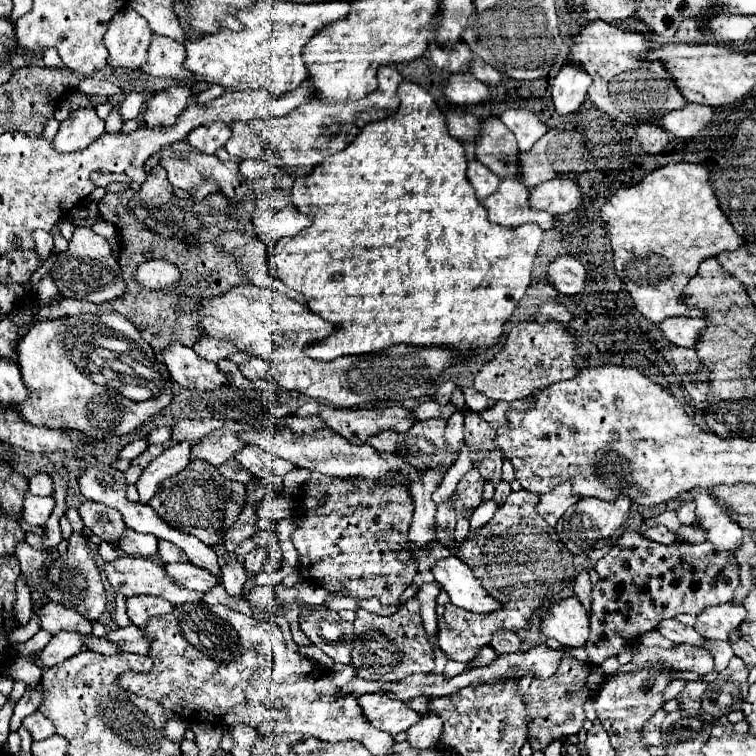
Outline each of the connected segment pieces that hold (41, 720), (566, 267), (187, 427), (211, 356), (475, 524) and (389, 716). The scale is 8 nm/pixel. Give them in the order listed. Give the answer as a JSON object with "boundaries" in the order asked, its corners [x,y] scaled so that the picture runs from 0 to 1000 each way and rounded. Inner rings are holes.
{"boundaries":[[[[50,939],[40,947],[34,947],[29,958],[37,963],[37,968],[45,979],[58,979],[58,976],[66,976],[71,971],[71,958],[66,952],[61,952]]],[[[735,341],[725,352],[725,373],[743,389],[765,389],[778,376],[778,357],[762,341]]],[[[238,556],[228,566],[228,582],[233,585],[265,585],[270,577],[278,577],[280,571],[291,569],[299,563],[299,556]]],[[[270,444],[267,450],[262,450],[257,455],[257,466],[265,468],[267,474],[272,476],[280,476],[280,479],[288,479],[294,474],[302,474],[304,468],[312,468],[317,466],[307,452],[299,452],[299,450],[288,450],[288,447],[275,447]]],[[[653,661],[638,664],[638,667],[627,675],[627,680],[622,683],[622,701],[630,701],[630,698],[640,696],[646,688],[651,688],[651,683],[653,683],[656,675],[659,675],[659,669],[656,669]]],[[[479,918],[474,921],[474,931],[479,934],[484,950],[495,963],[516,968],[521,974],[558,952],[558,944],[545,939],[537,929],[519,926],[503,918]]]]}

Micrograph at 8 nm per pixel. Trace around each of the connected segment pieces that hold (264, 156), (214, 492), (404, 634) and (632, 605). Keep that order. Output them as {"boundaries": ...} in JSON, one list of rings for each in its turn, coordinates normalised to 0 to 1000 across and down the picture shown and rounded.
{"boundaries":[[[[503,87],[500,90],[500,116],[489,124],[484,124],[479,132],[471,135],[455,135],[455,138],[439,138],[426,132],[413,132],[410,138],[397,140],[394,146],[384,148],[378,156],[354,156],[354,159],[315,159],[304,164],[307,183],[299,188],[299,198],[307,206],[315,206],[319,212],[349,212],[360,220],[370,220],[378,228],[389,233],[405,233],[413,222],[418,222],[426,209],[455,198],[479,167],[489,159],[513,156],[526,146],[526,111],[532,108],[532,101],[519,87]]],[[[259,606],[241,624],[230,627],[220,638],[214,638],[209,651],[204,653],[204,659],[196,667],[222,696],[259,709],[272,722],[286,722],[286,720],[294,720],[296,706],[315,688],[323,664],[325,664],[323,640],[296,632],[288,624],[288,619]]],[[[545,791],[545,812],[537,804],[526,804],[519,815],[497,815],[479,804],[471,807],[468,820],[468,860],[466,860],[466,881],[471,884],[471,894],[481,899],[532,899],[542,892],[571,889],[574,870],[571,854],[566,852],[563,833],[556,817],[553,791]]],[[[825,704],[807,730],[788,743],[786,754],[794,759],[794,770],[786,775],[786,802],[780,810],[780,844],[775,849],[775,862],[783,878],[796,878],[802,870],[815,868],[823,854],[839,852],[852,836],[865,833],[870,817],[897,815],[902,810],[910,812],[929,812],[937,802],[947,802],[955,796],[968,796],[971,783],[979,775],[979,757],[976,757],[974,735],[966,728],[934,728],[929,722],[910,722],[907,720],[870,720],[860,717],[844,704]]]]}

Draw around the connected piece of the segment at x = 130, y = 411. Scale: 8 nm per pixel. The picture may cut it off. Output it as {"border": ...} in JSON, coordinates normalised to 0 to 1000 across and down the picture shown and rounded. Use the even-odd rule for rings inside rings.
{"border":[[[153,413],[140,415],[101,415],[66,426],[45,426],[24,452],[24,481],[29,503],[40,516],[40,526],[29,532],[24,545],[48,563],[90,566],[138,582],[140,577],[161,577],[183,566],[188,558],[209,548],[228,529],[228,500],[220,481],[209,474],[204,460],[185,444],[185,439]],[[130,468],[143,487],[180,500],[201,497],[201,516],[212,516],[193,532],[175,532],[151,513],[122,508],[101,476],[106,471]]]}

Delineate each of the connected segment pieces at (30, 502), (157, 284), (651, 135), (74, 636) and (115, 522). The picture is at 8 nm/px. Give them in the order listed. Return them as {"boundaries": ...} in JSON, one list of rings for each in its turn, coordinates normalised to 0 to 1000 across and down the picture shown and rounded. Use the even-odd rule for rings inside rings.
{"boundaries":[[[[34,651],[29,688],[40,696],[58,696],[69,672],[71,672],[71,659],[69,656],[53,659],[53,656],[45,656],[45,653]]],[[[198,344],[180,354],[180,373],[188,384],[222,384],[238,373],[238,360],[220,344]]],[[[844,164],[841,183],[849,190],[852,201],[857,204],[873,204],[886,193],[884,175],[876,167],[865,167],[865,164]]],[[[82,833],[56,860],[58,884],[69,884],[74,878],[82,878],[85,873],[90,873],[106,862],[114,862],[114,860],[116,857],[114,857],[114,841],[111,839]]],[[[108,664],[106,672],[106,685],[111,690],[111,696],[124,704],[127,709],[138,712],[140,717],[153,720],[156,712],[161,709],[161,701],[167,698],[167,693],[161,690],[161,683],[156,680],[156,675],[135,669],[132,664]]]]}

